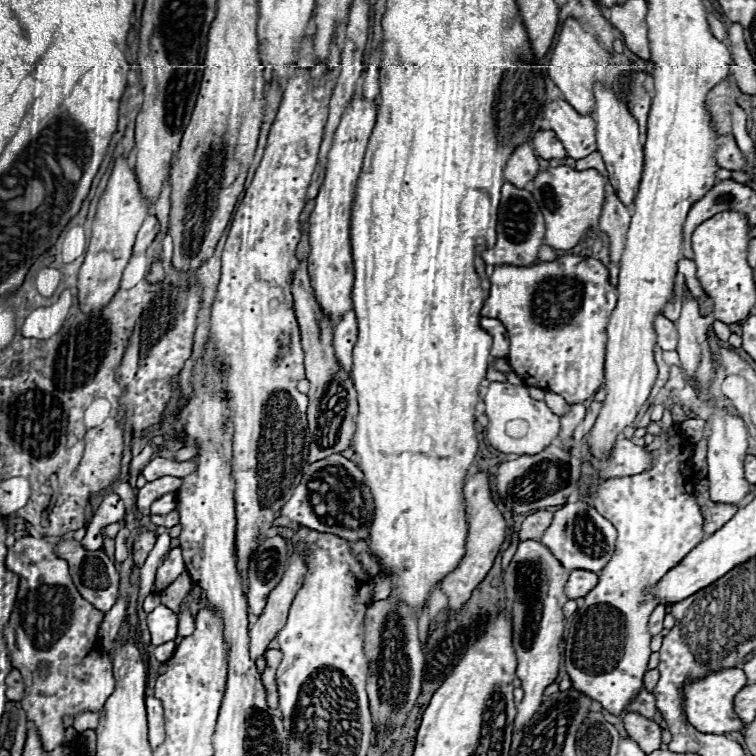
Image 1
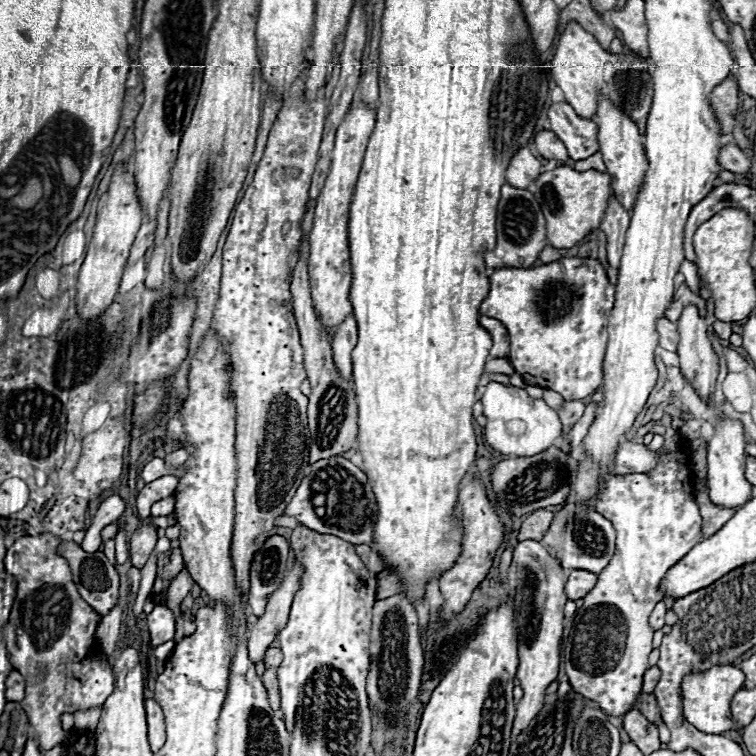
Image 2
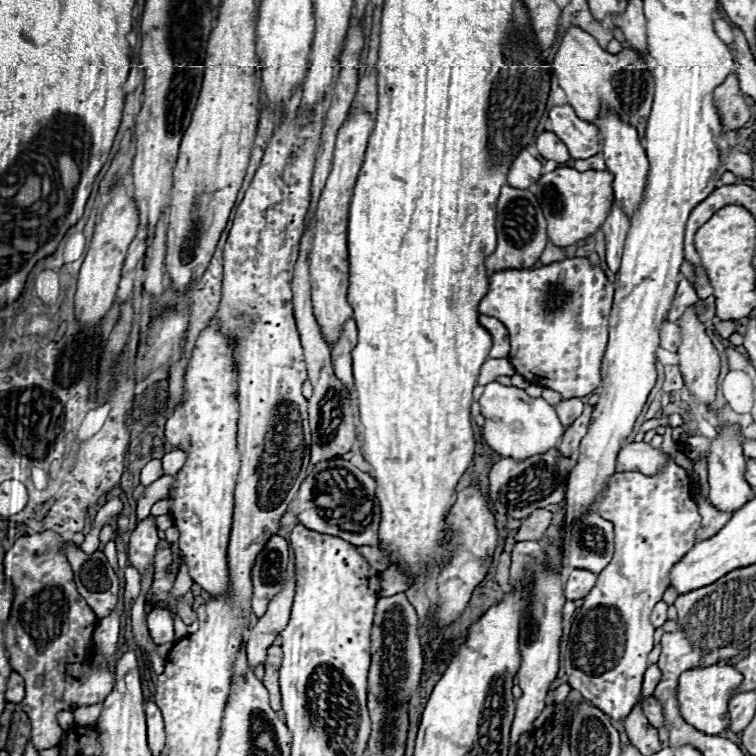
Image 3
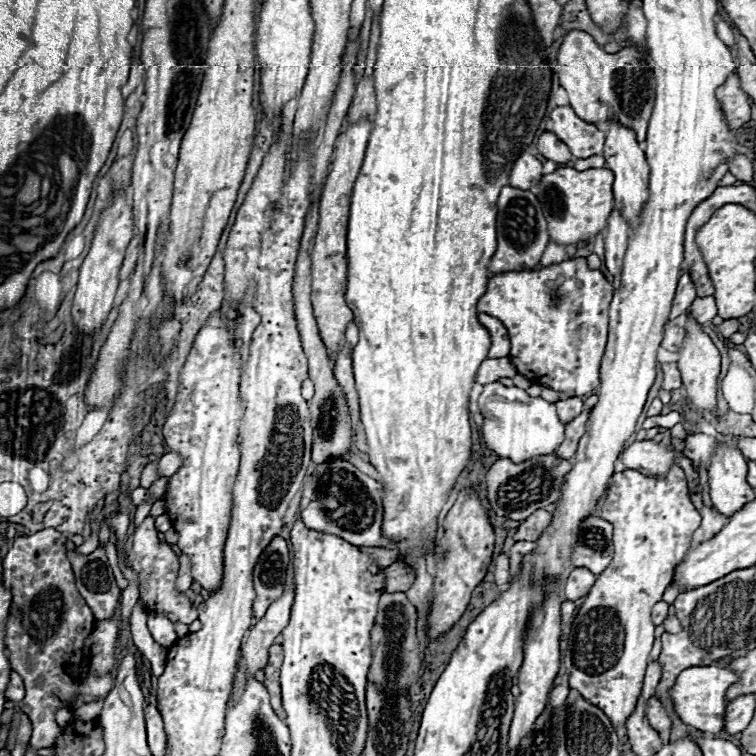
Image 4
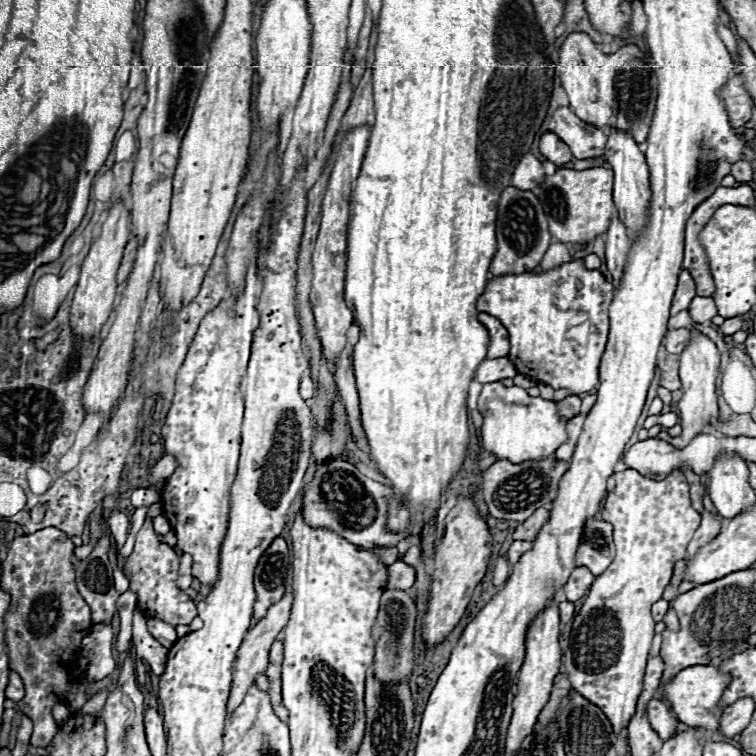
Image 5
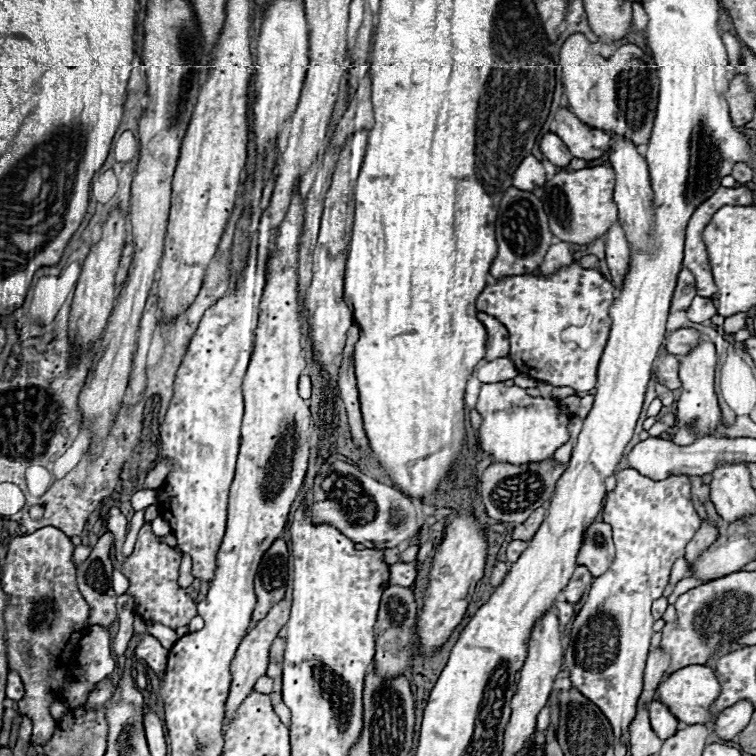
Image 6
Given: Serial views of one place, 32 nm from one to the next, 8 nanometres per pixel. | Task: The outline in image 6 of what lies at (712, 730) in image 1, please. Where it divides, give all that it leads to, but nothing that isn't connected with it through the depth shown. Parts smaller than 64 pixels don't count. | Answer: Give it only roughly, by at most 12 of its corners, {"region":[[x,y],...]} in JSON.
{"region":[[686,666],[658,686],[658,700],[684,724],[716,724],[720,678]]}

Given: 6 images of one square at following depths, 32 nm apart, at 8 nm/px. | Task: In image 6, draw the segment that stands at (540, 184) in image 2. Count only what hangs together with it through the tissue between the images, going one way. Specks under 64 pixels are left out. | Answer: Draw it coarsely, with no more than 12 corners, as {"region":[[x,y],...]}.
{"region":[[560,170],[534,194],[560,242],[618,220],[614,170]]}

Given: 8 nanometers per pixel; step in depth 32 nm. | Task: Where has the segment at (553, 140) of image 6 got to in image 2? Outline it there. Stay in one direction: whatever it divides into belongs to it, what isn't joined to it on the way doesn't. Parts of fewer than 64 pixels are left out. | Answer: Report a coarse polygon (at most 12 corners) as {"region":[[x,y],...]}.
{"region":[[554,132],[534,136],[536,150],[546,160],[568,160],[566,146]]}

